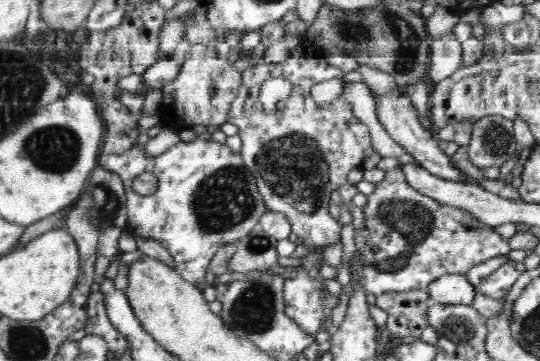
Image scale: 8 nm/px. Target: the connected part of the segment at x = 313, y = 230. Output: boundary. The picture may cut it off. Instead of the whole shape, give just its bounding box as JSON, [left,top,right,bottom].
[228,43,374,245]

